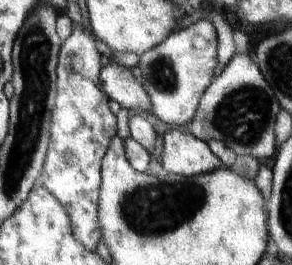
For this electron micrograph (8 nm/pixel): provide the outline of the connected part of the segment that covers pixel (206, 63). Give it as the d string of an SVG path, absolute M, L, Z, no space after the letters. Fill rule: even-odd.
M196 17L182 28L170 33L166 40L140 55L140 84L146 91L151 112L162 122L187 125L197 111L204 91L216 77L217 34L203 17Z

